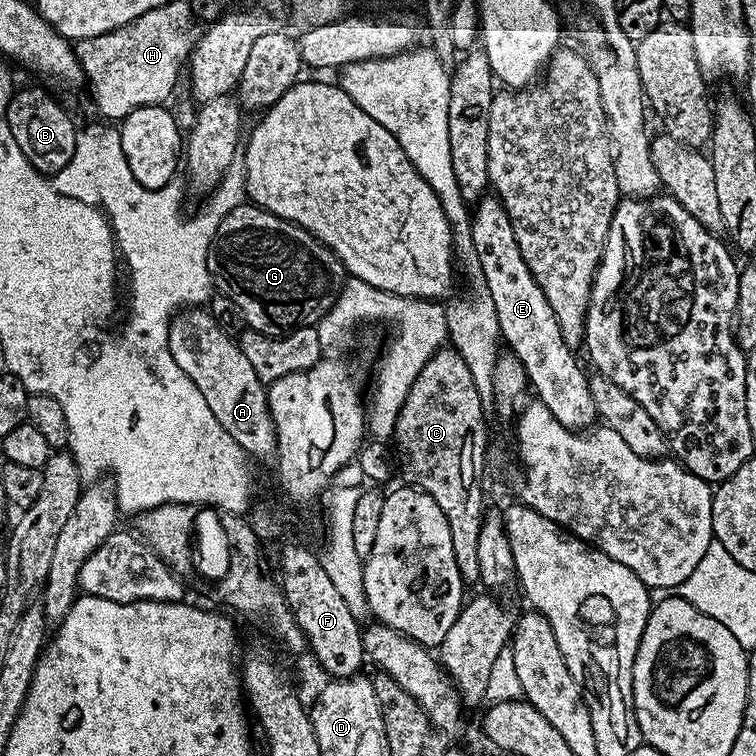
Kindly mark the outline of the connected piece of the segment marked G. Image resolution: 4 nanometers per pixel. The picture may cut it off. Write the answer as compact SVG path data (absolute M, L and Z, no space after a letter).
M251 202L233 207L218 226L208 254L208 269L213 285L242 310L245 325L253 332L264 332L268 336L278 336L301 326L319 325L334 306L346 279L344 263L331 248L321 244L305 228L278 218Z

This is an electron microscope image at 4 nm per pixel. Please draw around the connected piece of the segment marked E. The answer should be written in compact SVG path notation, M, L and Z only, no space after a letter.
M481 199L475 205L471 217L472 237L486 286L494 300L494 309L497 310L503 343L508 343L507 351L516 356L518 362L522 362L531 391L536 391L535 399L544 404L546 410L550 410L550 414L562 422L562 426L587 429L598 420L588 386L589 375L576 365L576 354L564 341L550 302L546 302L546 296L534 274L530 274L530 266L526 266L526 258L522 258L522 250L515 241L512 220L504 205L499 199L488 199Z

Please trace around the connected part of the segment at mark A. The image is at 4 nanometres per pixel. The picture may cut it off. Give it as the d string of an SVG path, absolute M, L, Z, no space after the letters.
M192 306L172 317L172 323L168 326L168 349L178 362L178 370L198 386L202 398L206 398L206 406L210 406L214 418L218 422L220 430L228 435L237 446L249 457L268 456L277 451L276 423L272 421L272 411L268 405L268 389L254 374L254 366L242 354L239 343L233 337L225 334L222 326L214 322L214 318L200 306Z

